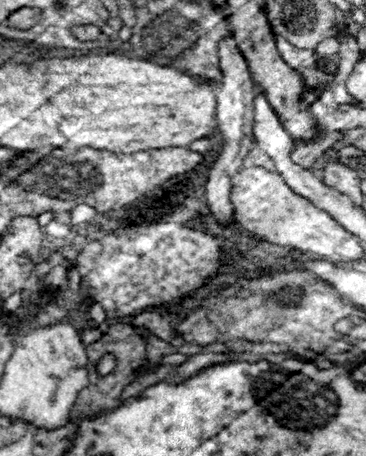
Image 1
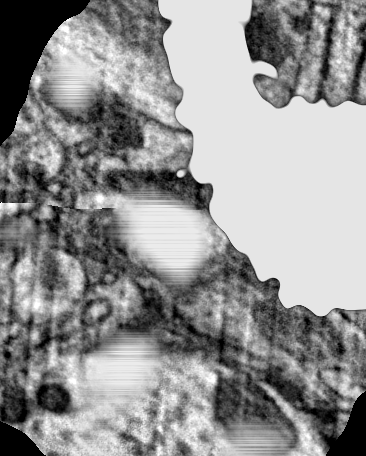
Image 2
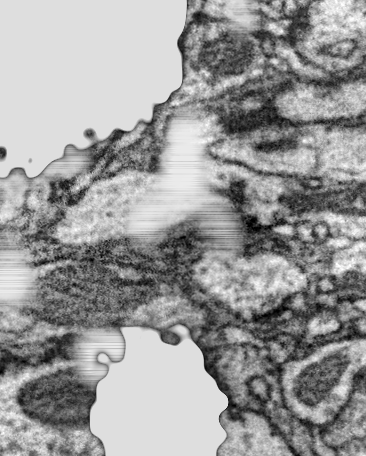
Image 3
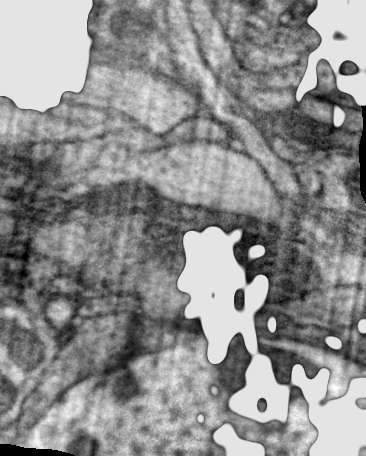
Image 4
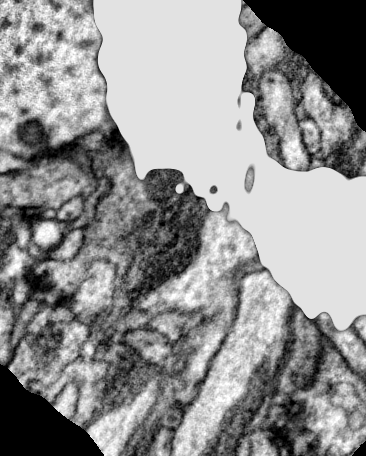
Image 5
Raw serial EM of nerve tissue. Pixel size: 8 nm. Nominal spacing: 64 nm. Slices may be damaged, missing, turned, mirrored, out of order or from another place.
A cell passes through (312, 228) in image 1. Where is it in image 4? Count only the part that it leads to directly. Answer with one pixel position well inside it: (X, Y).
(189, 173)

